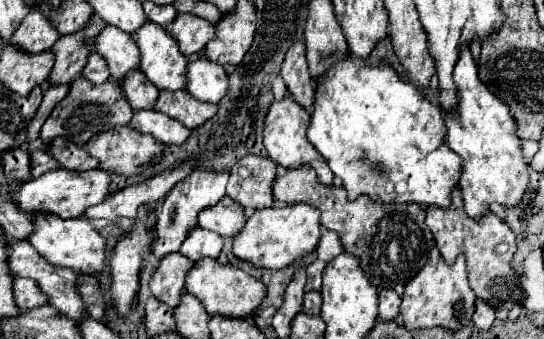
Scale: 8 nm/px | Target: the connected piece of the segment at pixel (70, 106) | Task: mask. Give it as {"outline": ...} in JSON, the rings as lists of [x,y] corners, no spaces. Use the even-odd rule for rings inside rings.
{"outline":[[[93,53],[89,57],[89,63],[83,69],[83,77],[71,83],[69,95],[53,109],[53,113],[45,121],[45,125],[41,129],[41,141],[47,141],[45,145],[51,145],[49,141],[53,141],[57,137],[63,137],[71,143],[75,141],[79,145],[85,145],[91,139],[91,135],[95,137],[99,133],[111,131],[113,127],[129,125],[129,121],[133,117],[133,109],[127,103],[121,85],[113,83],[113,81],[107,81],[107,79],[109,79],[109,69],[107,69],[105,59],[99,53]],[[95,83],[99,83],[99,85],[95,85]]]}

